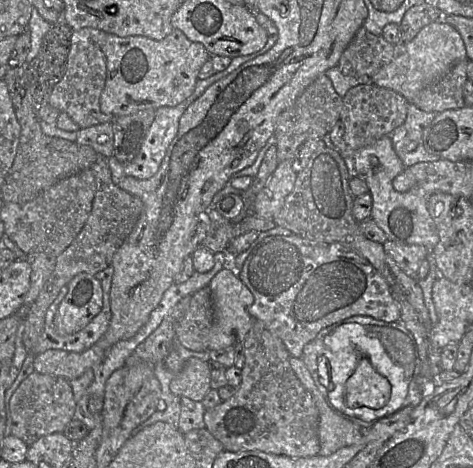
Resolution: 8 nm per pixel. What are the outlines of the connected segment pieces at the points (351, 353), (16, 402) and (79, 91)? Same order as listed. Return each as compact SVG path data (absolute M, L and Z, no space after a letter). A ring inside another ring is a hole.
M380 321L383 322L382 325L338 322L323 328L304 346L301 357L317 387L334 410L346 417L356 417L370 422L370 425L361 425L364 431L368 431L376 421L394 414L404 406L416 407L432 384L419 376L421 360L412 333L401 321ZM359 355L366 356L374 369L391 384L389 400L383 407L376 409L367 406L349 407L345 403L345 383L354 373Z
M34 371L11 397L9 403L12 418L11 435L30 446L40 437L57 432L63 433L74 419L76 403L69 380Z
M83 28L74 30L67 71L64 78L54 88L48 101L50 106L66 113L80 129L115 120L113 115L103 113L100 108L100 98L107 73L104 54L105 38L106 32L99 29Z

